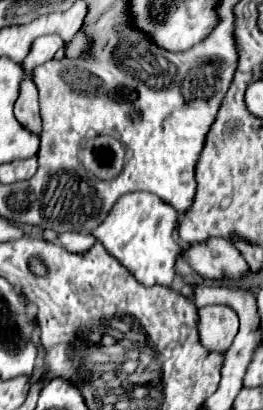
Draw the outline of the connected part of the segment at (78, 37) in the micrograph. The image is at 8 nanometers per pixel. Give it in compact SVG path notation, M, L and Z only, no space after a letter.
M77 32L75 34L75 38L67 44L67 50L65 50L65 54L67 56L71 56L71 58L79 58L79 56L85 56L85 52L87 52L87 46L89 46L89 40L87 40L87 36L83 34L83 32Z

